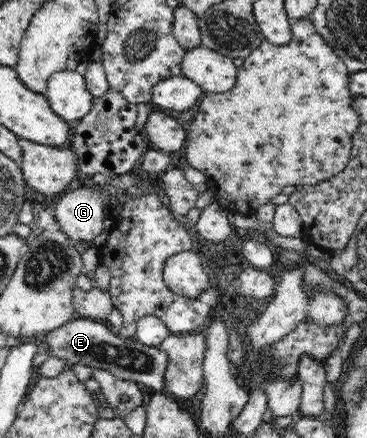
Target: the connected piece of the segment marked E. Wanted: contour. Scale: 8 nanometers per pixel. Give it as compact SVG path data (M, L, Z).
M76 316L72 321L54 331L31 336L37 346L44 344L48 348L48 357L56 356L68 361L70 365L88 365L97 370L106 370L124 381L143 383L149 390L164 387L164 369L166 353L158 348L148 346L139 338L124 338L117 334L108 324Z

